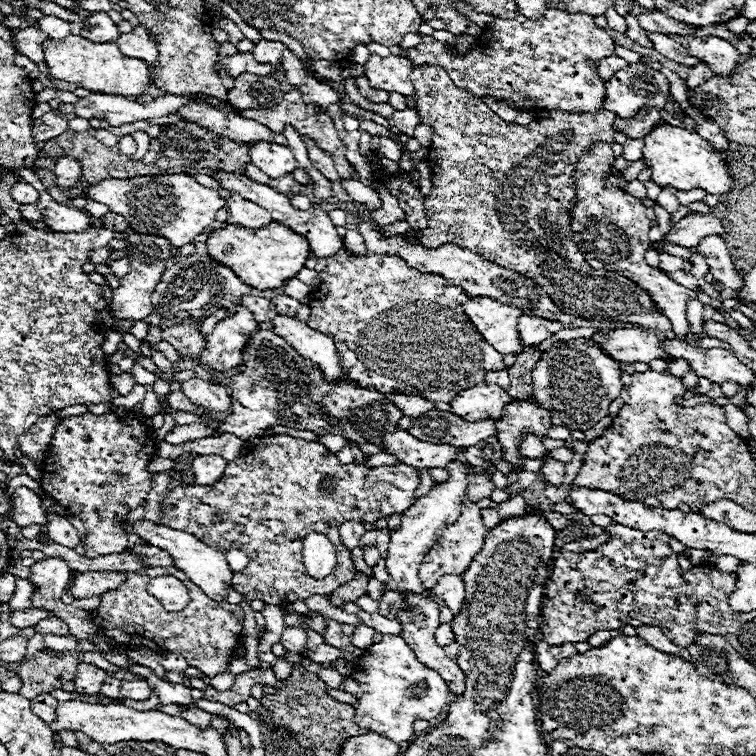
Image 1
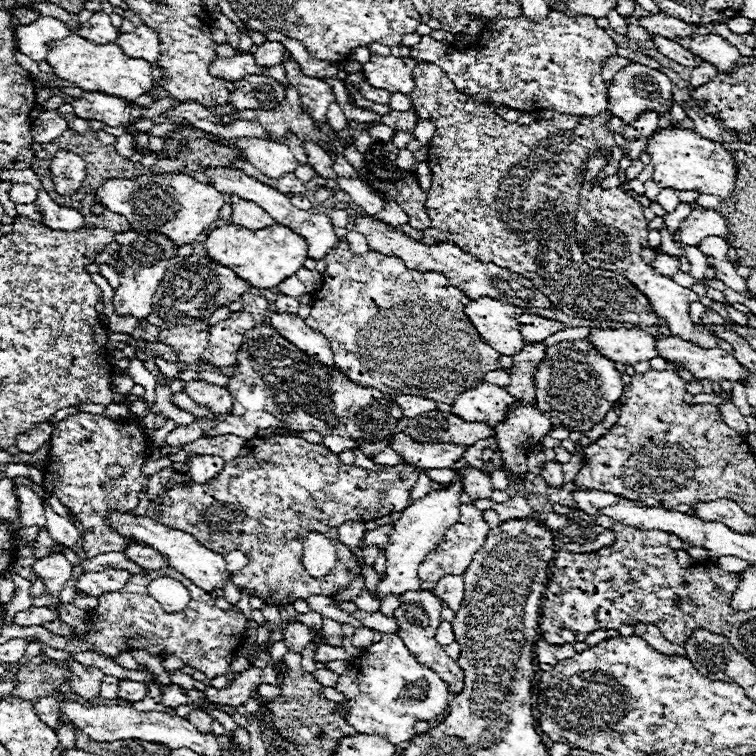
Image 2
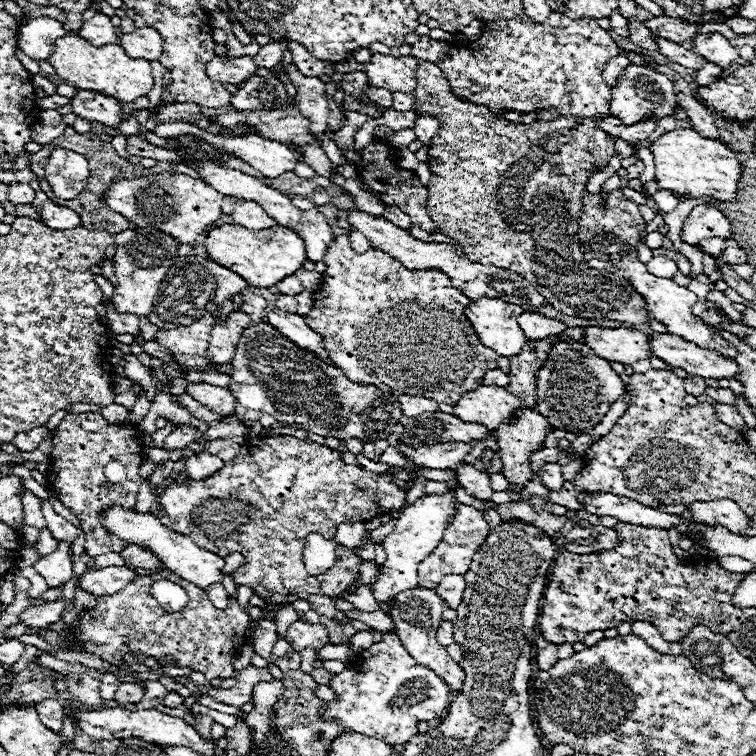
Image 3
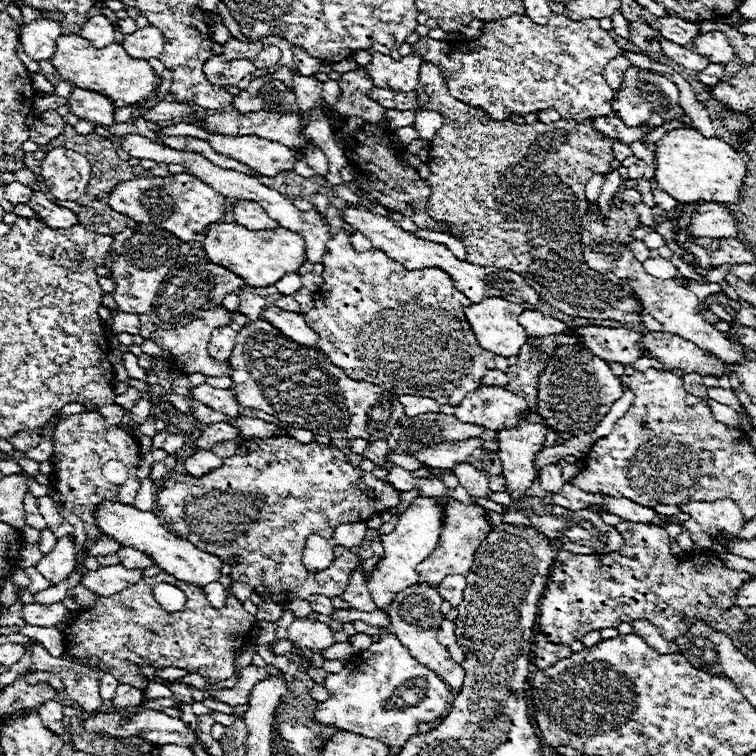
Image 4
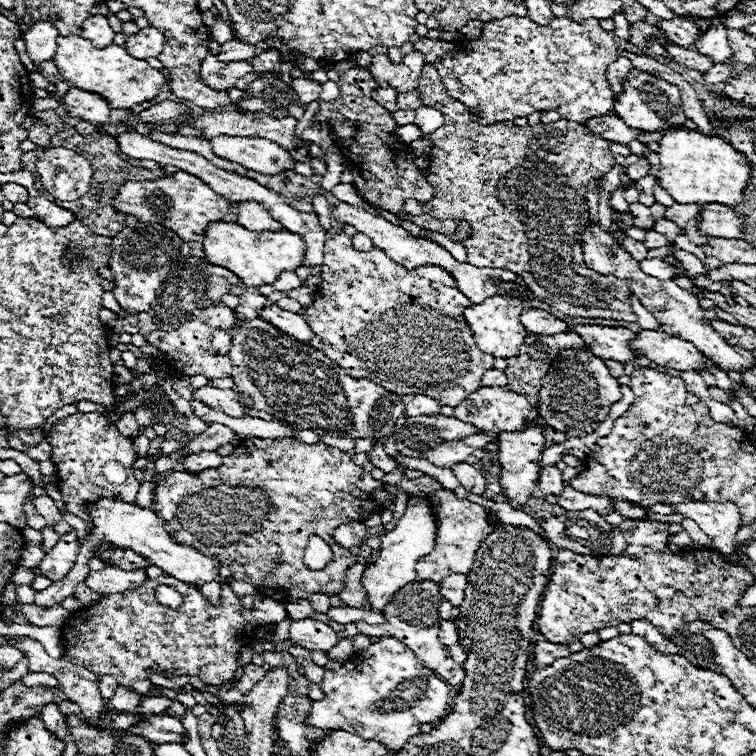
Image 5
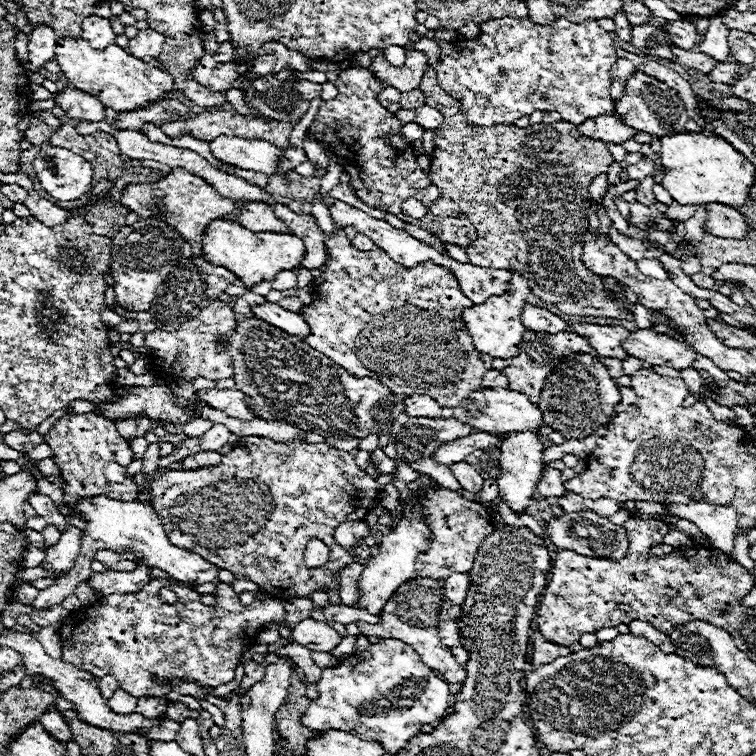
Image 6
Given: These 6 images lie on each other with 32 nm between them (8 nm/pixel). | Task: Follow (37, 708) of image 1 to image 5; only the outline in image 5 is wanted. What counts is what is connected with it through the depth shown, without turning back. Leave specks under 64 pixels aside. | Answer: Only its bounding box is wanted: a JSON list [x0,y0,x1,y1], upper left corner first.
[40,704,70,740]

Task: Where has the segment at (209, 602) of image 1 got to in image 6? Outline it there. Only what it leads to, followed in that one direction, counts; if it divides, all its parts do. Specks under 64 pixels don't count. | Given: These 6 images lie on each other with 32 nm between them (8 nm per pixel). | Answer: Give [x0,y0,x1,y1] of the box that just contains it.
[58,580,284,698]

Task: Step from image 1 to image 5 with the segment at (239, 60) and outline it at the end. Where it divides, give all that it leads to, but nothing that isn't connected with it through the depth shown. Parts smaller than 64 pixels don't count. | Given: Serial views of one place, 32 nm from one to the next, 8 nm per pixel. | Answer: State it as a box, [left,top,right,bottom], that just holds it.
[198,56,254,90]

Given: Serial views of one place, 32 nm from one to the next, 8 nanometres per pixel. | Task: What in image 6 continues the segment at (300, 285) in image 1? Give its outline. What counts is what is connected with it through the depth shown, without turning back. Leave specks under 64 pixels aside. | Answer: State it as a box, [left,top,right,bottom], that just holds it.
[272,270,296,290]

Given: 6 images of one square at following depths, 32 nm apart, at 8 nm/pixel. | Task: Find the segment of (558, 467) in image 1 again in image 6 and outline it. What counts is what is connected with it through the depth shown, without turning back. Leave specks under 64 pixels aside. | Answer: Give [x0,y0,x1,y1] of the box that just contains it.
[538,468,564,498]

